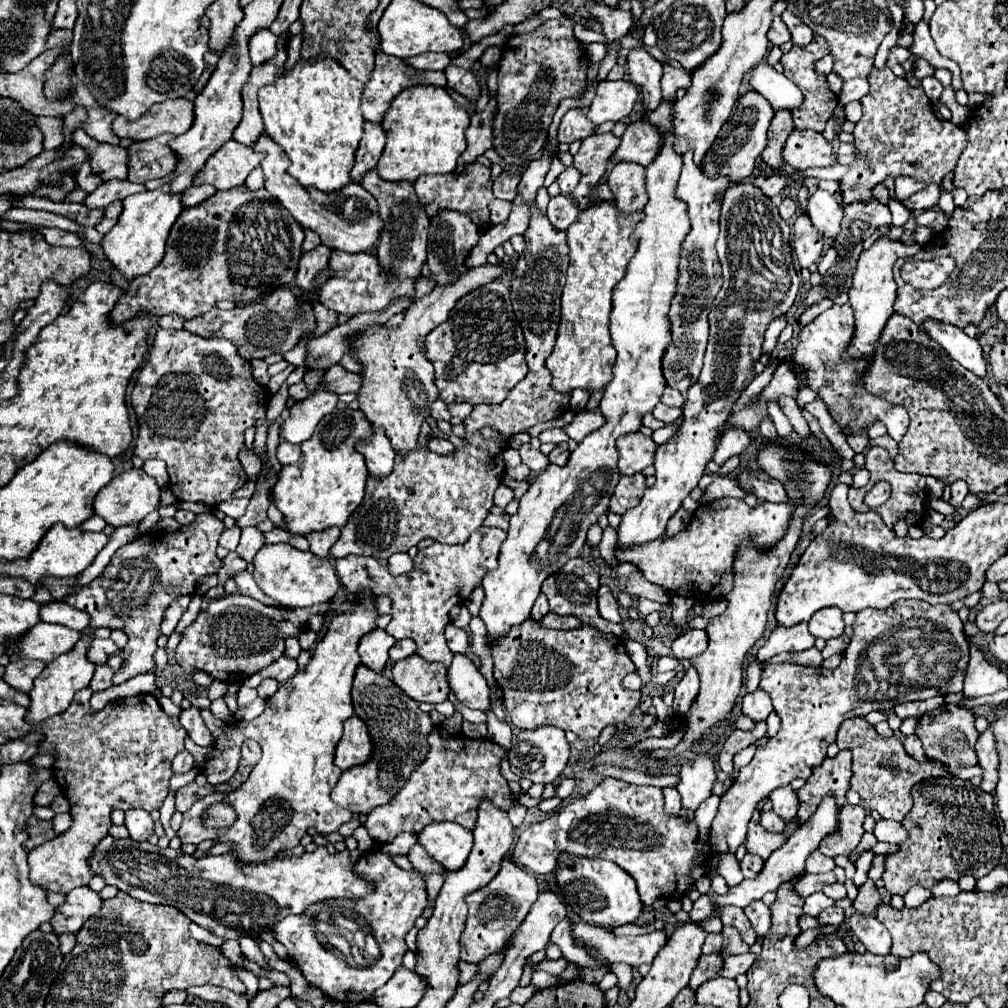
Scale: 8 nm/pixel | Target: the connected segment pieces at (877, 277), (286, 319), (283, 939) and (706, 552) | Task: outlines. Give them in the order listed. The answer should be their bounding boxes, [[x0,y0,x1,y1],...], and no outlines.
[[843,235,919,361],[183,289,317,361],[271,833,427,1005],[615,499,795,601]]

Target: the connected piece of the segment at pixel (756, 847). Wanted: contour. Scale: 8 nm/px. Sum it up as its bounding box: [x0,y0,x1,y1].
[747,811,787,859]

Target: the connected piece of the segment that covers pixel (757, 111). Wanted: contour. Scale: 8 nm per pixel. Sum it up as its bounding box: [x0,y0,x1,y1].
[701,91,773,183]

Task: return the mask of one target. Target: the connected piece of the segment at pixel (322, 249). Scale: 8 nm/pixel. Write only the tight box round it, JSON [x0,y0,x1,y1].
[297,245,331,291]

